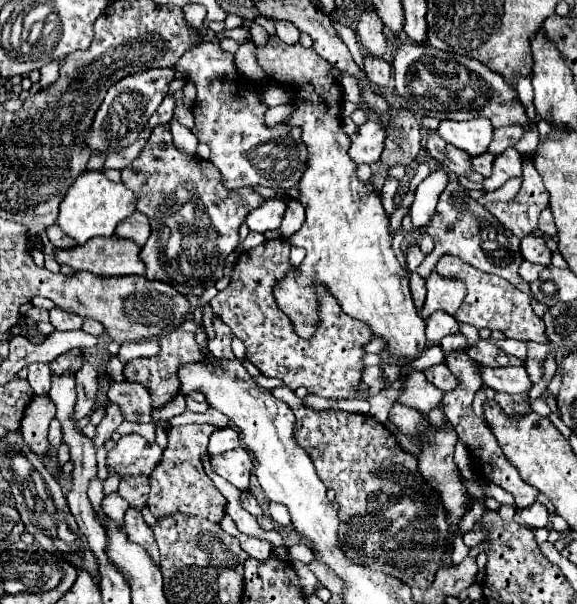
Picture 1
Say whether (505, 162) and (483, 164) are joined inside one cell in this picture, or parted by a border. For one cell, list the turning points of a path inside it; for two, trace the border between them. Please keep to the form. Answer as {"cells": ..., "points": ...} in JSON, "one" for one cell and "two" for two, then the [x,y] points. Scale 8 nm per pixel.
{"cells":"two","points":[[485,178],[489,177],[492,174],[492,165],[495,156]]}

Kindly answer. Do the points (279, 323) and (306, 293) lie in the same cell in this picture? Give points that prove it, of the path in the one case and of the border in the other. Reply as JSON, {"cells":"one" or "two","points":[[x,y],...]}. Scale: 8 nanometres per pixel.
{"cells":"two","points":[[272,290],[278,307],[286,314],[286,317],[290,318],[296,335],[303,339]]}

